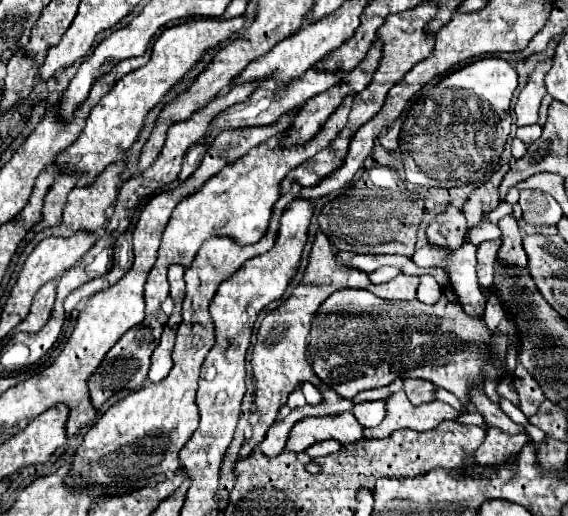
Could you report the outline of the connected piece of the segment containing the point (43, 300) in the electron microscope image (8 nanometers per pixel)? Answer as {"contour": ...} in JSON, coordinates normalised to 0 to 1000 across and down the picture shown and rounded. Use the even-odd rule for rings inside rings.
{"contour":[[[88,543],[63,566],[56,593],[53,593],[53,609],[46,620],[39,620],[39,628],[32,628],[28,643],[67,643],[85,624],[92,593],[95,593],[99,550],[102,543]]]}

